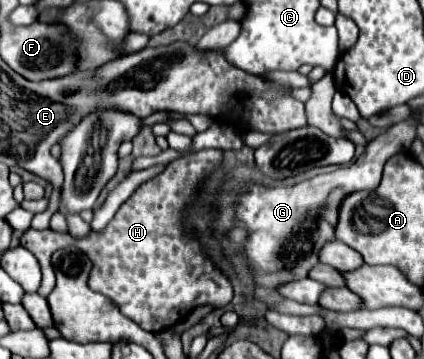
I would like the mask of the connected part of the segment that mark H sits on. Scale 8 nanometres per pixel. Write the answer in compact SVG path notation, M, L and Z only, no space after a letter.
M202 149L172 161L164 173L142 183L128 201L122 203L106 229L100 233L90 231L86 239L74 239L68 233L52 229L26 229L20 237L20 245L30 249L42 267L42 285L38 293L46 297L46 293L55 287L56 275L50 265L54 249L76 245L92 261L92 273L88 279L92 291L112 299L118 309L122 309L122 315L136 321L146 331L162 333L184 321L184 317L198 305L228 305L232 299L230 279L204 255L194 233L182 227L182 211L186 203L194 201L198 185L210 177L220 163L222 151L218 149Z

